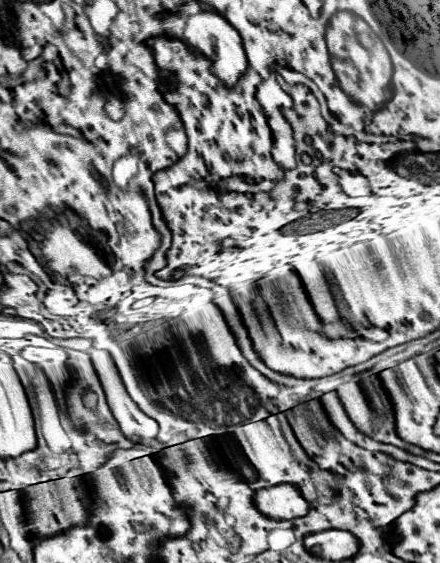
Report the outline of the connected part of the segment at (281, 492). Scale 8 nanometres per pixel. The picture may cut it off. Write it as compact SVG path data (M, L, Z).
M274 485L254 493L256 509L274 521L286 521L304 517L308 513L308 503L300 491L292 485Z

